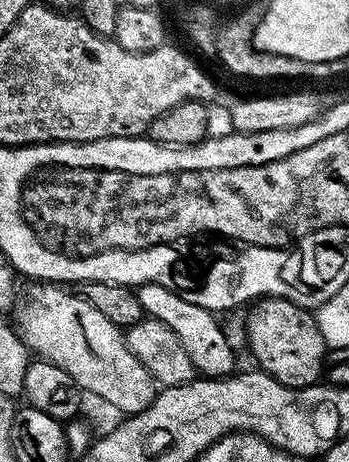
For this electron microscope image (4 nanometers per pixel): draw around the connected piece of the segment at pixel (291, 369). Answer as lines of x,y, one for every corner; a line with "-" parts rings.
263,297
256,300
250,309
251,314
245,317
245,345
247,349
251,348
259,364
256,366
277,379
277,383
285,383
294,389
320,384
328,348
321,327
315,322
315,313
286,301
284,297

